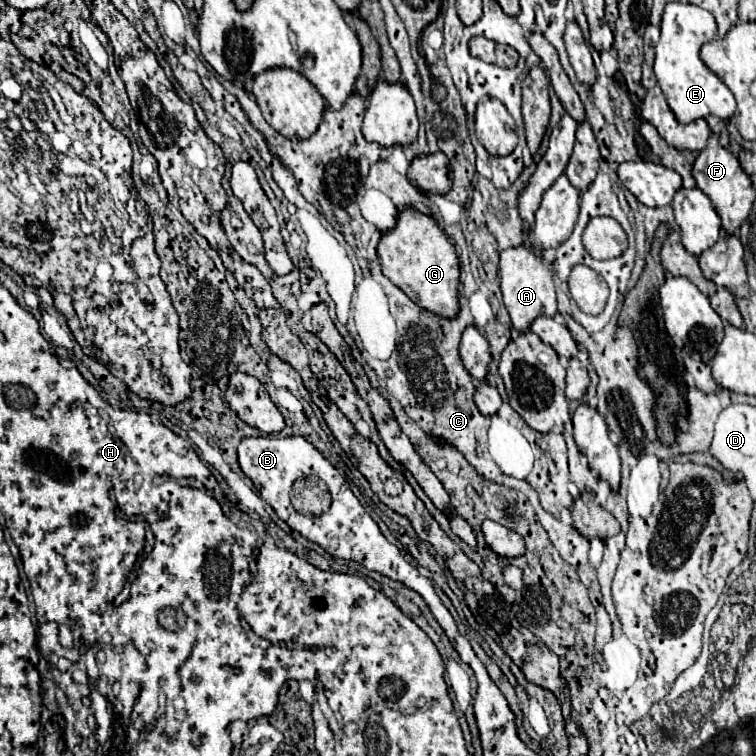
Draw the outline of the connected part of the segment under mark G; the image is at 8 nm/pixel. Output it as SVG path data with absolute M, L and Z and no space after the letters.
M412 208L400 210L396 226L384 232L378 242L378 258L382 274L390 278L412 302L444 318L454 318L458 314L458 256L448 236L430 214Z

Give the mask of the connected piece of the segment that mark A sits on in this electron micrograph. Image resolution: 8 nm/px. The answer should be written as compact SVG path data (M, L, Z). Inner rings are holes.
M526 246L508 248L500 254L500 288L504 306L512 318L512 326L518 332L528 332L530 324L538 316L554 316L556 314L556 286L552 280L552 272L542 258L530 252Z

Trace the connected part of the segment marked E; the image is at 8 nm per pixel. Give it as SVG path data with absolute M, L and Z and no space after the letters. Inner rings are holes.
M668 2L662 14L660 30L662 34L656 44L654 72L678 122L688 124L696 118L706 118L708 114L714 114L720 120L730 120L736 112L736 100L728 86L724 86L724 82L700 58L700 48L716 38L716 18L700 6Z

